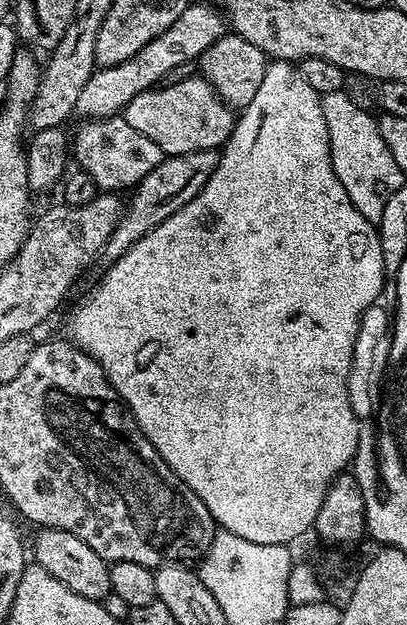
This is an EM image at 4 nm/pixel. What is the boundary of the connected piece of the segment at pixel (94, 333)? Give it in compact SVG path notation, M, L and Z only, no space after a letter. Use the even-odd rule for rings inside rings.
M279 60L269 61L266 76L262 76L262 85L259 86L258 92L254 95L254 100L250 100L250 104L239 111L236 127L219 151L220 160L214 170L214 176L210 176L210 180L206 180L202 192L198 192L198 196L194 196L194 200L190 200L190 204L178 208L178 212L174 212L174 216L162 220L162 224L158 224L150 233L142 236L142 240L138 240L138 244L131 246L121 258L115 259L111 263L112 267L105 272L104 279L81 300L80 307L68 318L69 335L67 334L67 337L72 345L79 350L84 350L102 368L109 384L116 390L116 395L135 420L136 427L147 436L150 444L154 444L154 448L162 456L162 460L166 460L168 467L195 492L198 500L202 500L202 504L206 504L206 508L217 527L234 532L234 536L242 536L242 540L254 540L254 544L292 544L295 538L302 537L307 530L309 533L316 525L318 508L322 508L322 500L326 500L326 492L330 488L330 484L339 474L345 473L353 465L353 459L357 457L357 450L362 441L362 435L360 435L362 422L361 419L356 418L350 406L350 396L347 395L347 378L350 376L351 357L354 356L359 322L362 320L363 313L378 302L380 298L378 296L383 292L384 281L386 281L384 243L381 231L378 229L377 223L366 220L366 216L362 216L362 212L358 212L358 208L354 208L354 204L350 204L350 196L346 196L346 188L342 188L342 180L338 180L338 176L334 172L334 164L330 160L330 136L326 132L326 116L322 116L321 97L321 94L314 92L314 88L310 88L310 83L306 81L306 76L302 76L297 63Z

